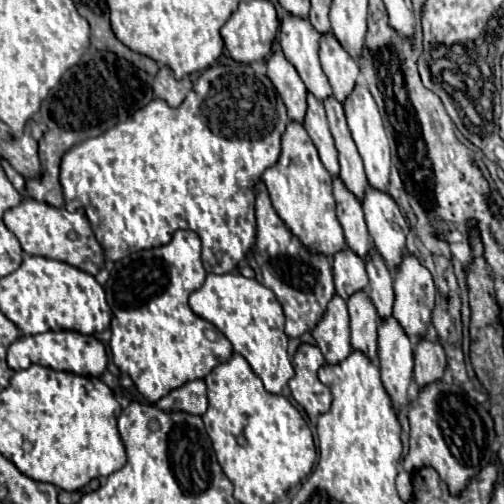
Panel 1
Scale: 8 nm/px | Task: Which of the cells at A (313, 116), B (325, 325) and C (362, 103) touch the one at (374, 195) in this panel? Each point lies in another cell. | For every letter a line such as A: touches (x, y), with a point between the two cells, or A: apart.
A: apart
B: apart
C: touches (377, 188)

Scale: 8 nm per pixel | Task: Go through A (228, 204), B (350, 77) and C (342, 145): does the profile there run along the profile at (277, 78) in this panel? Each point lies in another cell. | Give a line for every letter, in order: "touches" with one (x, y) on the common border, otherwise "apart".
A: touches (278, 94)
B: apart
C: apart

